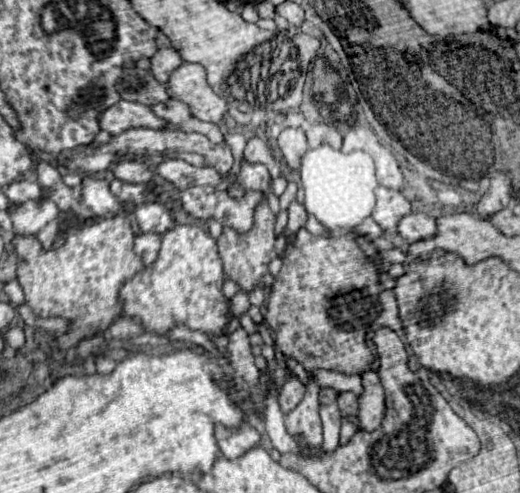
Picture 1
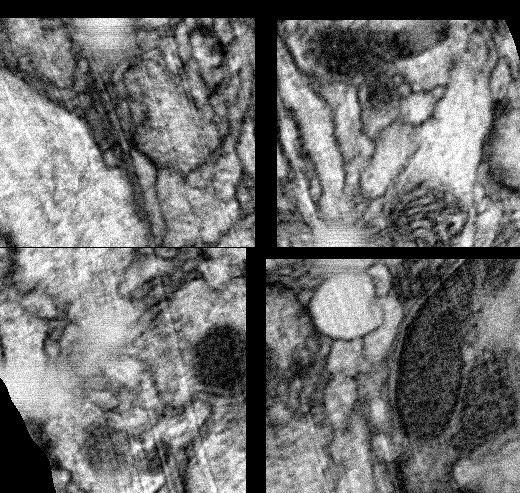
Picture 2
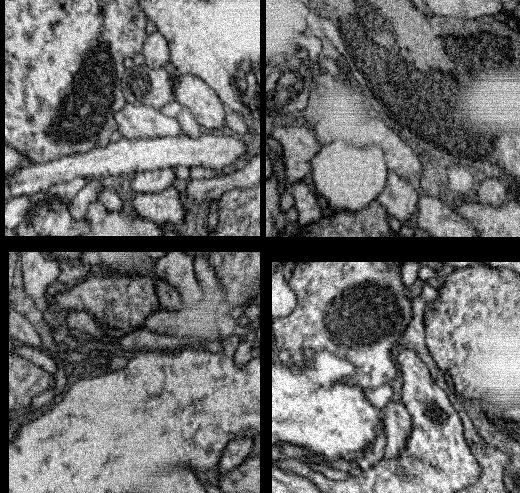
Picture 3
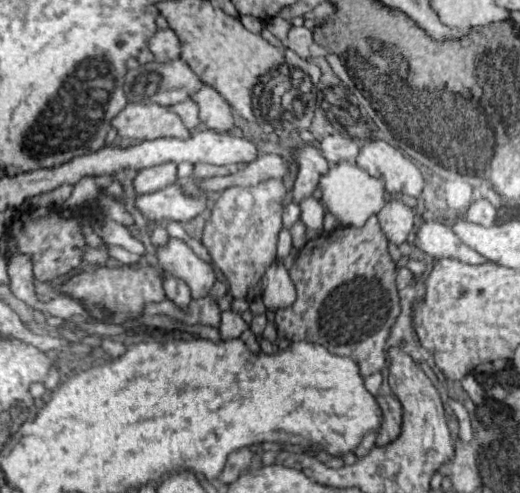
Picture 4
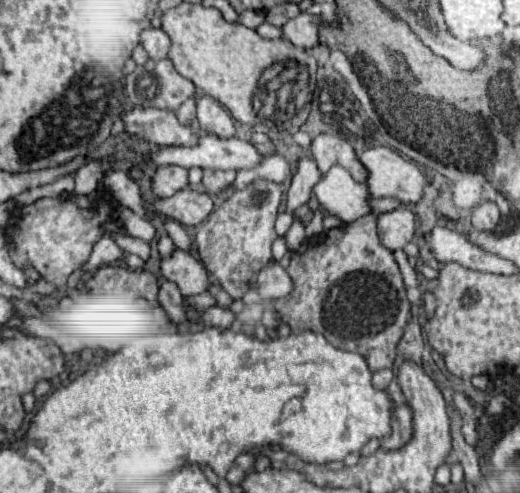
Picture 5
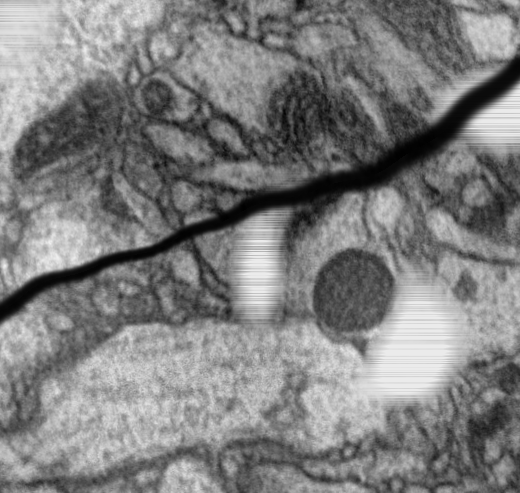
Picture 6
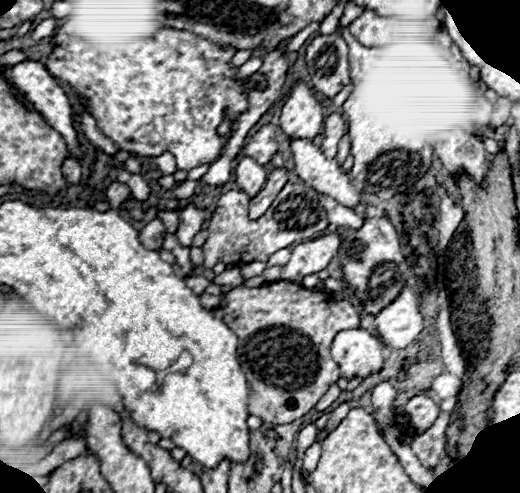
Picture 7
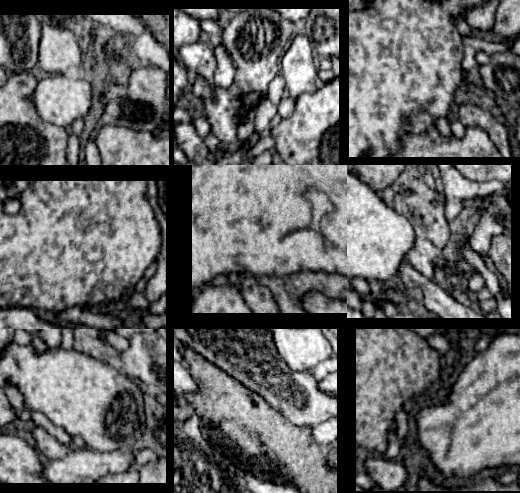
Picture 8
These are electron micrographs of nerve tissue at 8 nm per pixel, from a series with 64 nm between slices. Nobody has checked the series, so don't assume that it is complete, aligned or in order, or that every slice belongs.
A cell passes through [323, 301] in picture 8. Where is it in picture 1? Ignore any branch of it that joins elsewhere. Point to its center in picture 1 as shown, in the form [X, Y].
[256, 476]

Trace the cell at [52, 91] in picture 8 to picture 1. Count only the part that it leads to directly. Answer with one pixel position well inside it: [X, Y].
[393, 205]

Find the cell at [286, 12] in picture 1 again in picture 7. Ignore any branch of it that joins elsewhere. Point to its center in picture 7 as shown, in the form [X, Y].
[459, 151]

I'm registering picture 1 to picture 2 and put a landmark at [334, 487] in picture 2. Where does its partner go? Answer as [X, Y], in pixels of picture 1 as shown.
[507, 270]

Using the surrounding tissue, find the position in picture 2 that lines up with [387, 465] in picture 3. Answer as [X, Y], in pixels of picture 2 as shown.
[97, 425]

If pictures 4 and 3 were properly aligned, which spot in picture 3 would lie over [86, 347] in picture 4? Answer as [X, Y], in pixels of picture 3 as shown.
[94, 358]

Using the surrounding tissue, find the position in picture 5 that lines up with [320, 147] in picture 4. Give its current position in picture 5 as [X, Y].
[309, 147]

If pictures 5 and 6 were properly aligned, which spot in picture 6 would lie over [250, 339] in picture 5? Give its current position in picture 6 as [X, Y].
[245, 329]

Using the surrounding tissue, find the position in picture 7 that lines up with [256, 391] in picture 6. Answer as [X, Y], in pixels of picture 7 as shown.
[145, 343]

